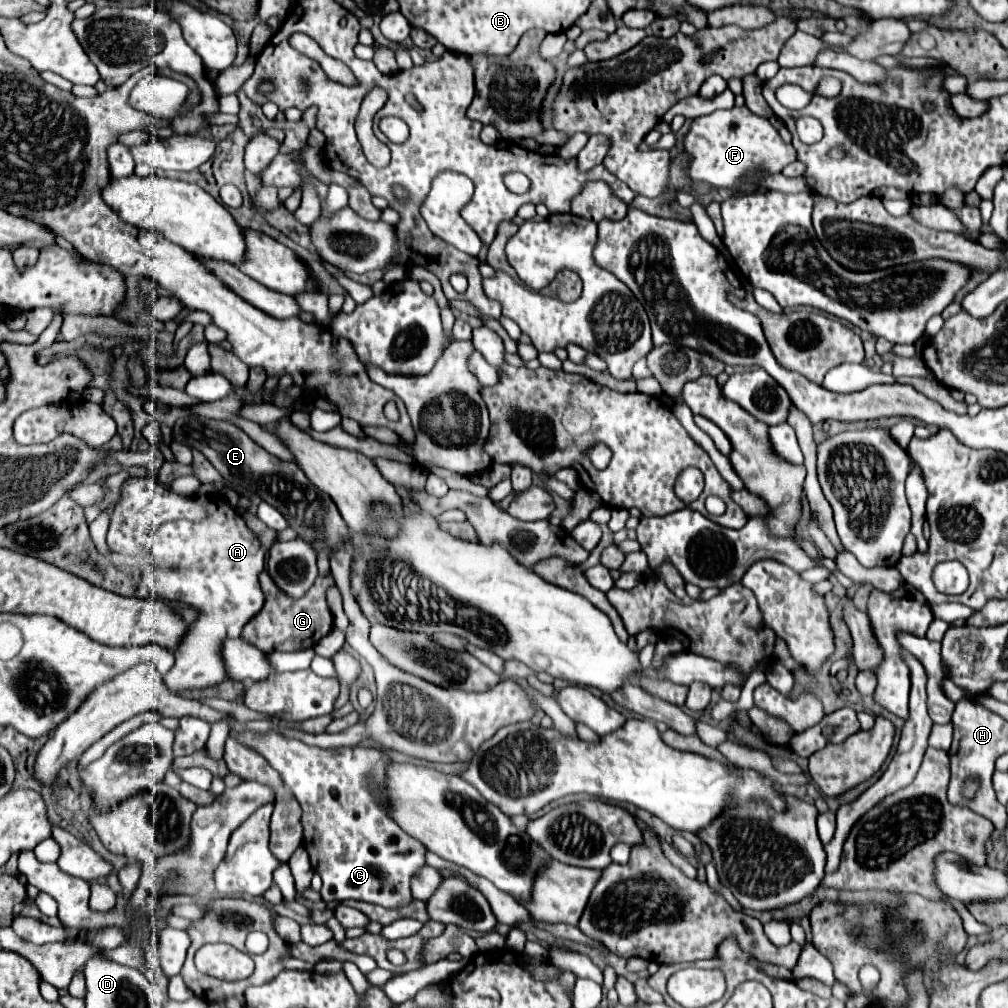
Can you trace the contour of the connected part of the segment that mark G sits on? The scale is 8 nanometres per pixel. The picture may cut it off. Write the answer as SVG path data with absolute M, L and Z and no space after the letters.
M260 572L258 576L262 592L264 592L264 608L244 626L240 638L258 650L270 654L270 652L294 652L294 650L306 650L314 648L320 638L324 638L332 630L332 612L326 604L326 590L334 584L334 578L318 576L314 586L308 590L304 598L286 598L280 594L280 590L274 586L272 578L266 572Z

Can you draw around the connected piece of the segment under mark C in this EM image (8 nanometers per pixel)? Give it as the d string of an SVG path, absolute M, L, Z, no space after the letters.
M242 728L230 736L264 756L300 802L304 828L302 846L310 858L318 860L316 872L320 870L320 894L324 902L354 898L386 908L412 902L410 876L424 866L426 848L384 814L386 796L380 790L372 790L372 784L386 780L384 770L390 762L386 754L362 746L324 750L296 738L286 738L276 730L258 734Z

